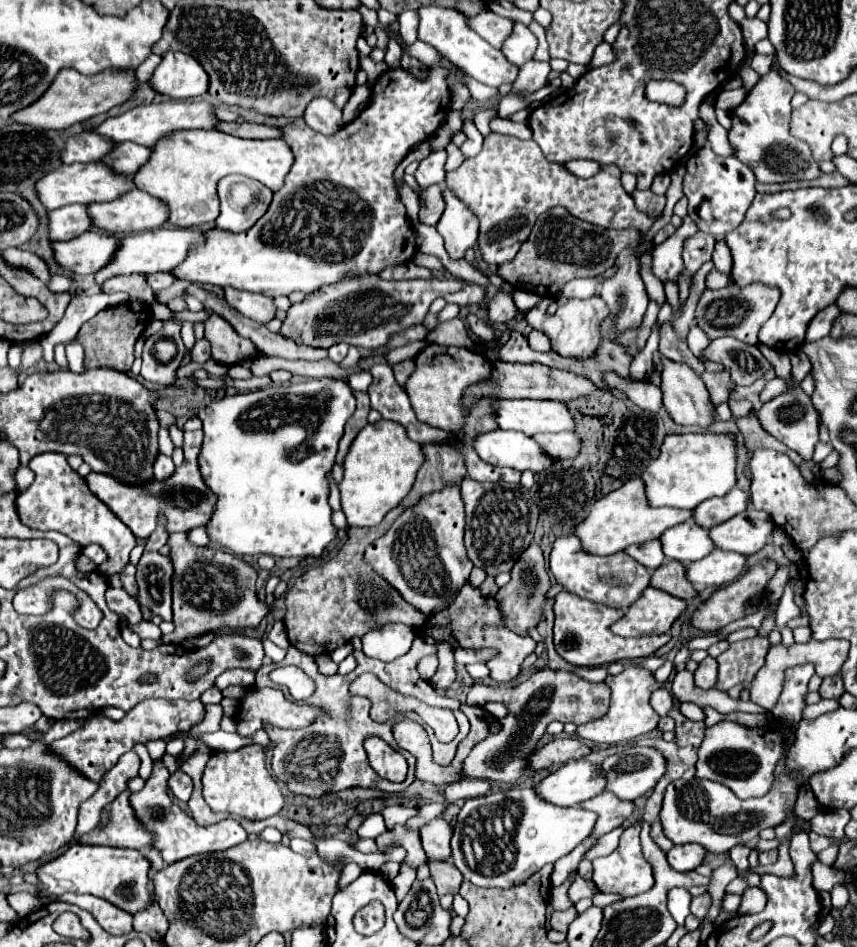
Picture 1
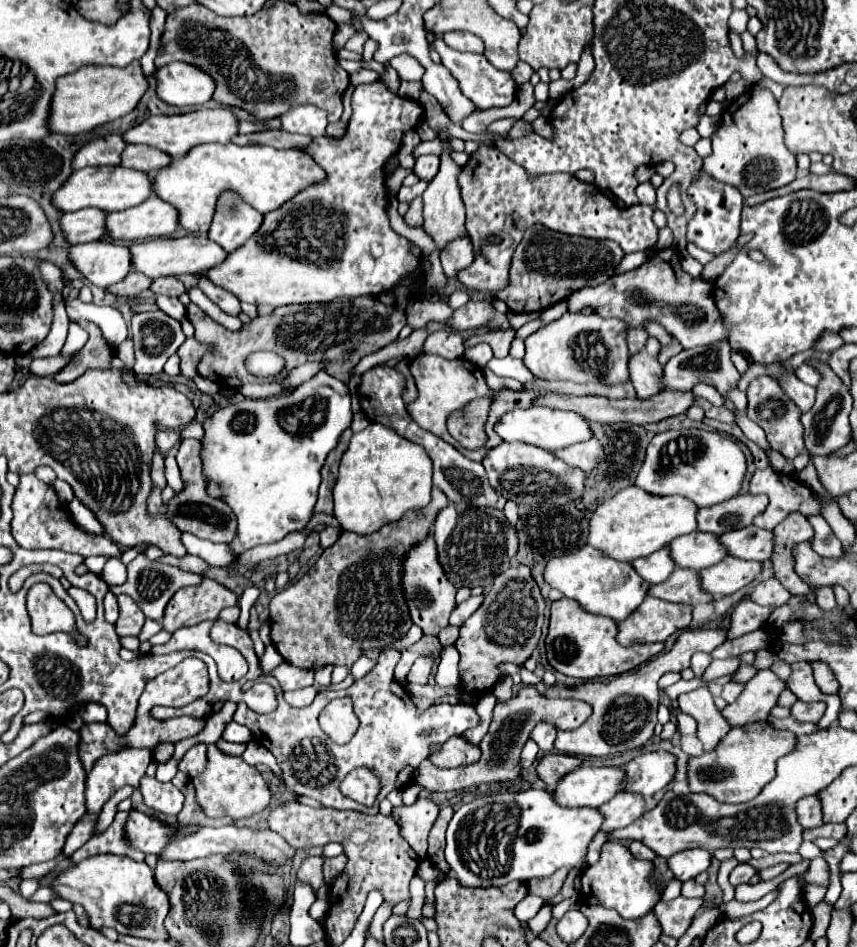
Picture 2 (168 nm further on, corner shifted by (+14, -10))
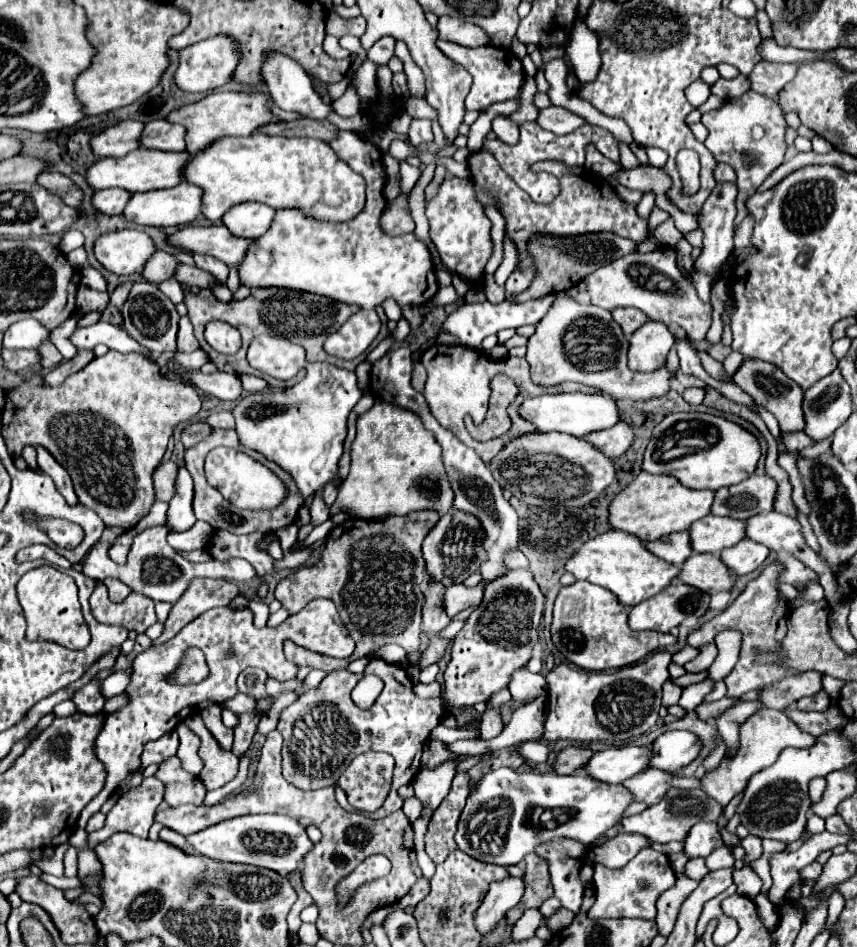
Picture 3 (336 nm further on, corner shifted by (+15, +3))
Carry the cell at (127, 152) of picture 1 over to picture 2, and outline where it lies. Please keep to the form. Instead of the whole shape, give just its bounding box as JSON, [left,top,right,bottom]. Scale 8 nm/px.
[121,145,171,173]

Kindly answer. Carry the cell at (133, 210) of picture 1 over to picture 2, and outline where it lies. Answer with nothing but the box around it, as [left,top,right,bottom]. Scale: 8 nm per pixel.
[105,195,177,241]

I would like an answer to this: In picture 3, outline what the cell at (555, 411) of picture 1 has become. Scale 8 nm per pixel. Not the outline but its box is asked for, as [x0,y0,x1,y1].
[520,394,620,436]

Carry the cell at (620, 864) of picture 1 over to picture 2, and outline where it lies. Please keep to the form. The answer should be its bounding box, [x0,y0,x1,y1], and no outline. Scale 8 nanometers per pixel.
[585,841,661,919]

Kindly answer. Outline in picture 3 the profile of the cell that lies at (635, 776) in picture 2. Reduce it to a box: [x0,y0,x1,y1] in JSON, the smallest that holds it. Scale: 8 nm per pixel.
[654,730,702,772]

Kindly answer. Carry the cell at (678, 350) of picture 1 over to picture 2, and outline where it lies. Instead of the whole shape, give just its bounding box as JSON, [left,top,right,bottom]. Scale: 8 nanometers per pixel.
[627,327,647,355]

